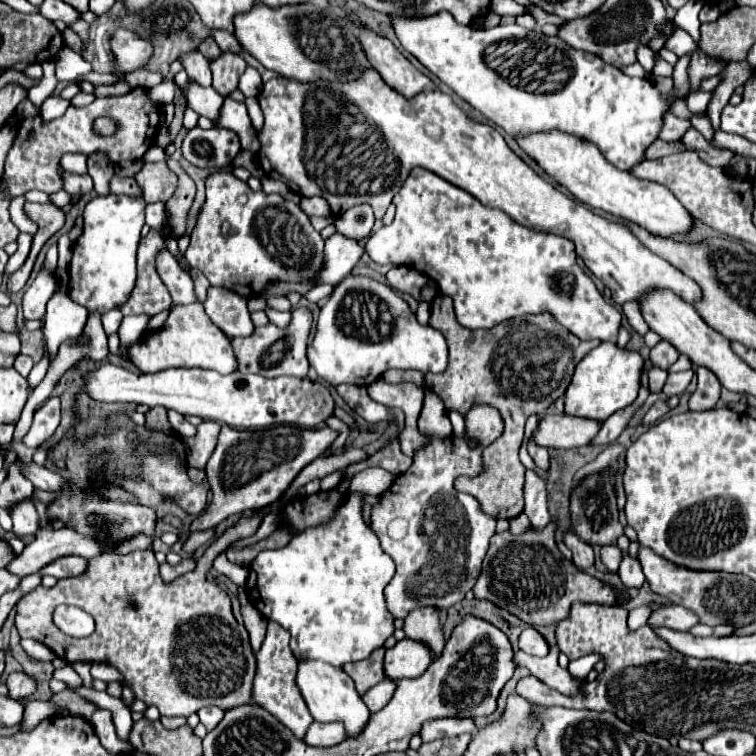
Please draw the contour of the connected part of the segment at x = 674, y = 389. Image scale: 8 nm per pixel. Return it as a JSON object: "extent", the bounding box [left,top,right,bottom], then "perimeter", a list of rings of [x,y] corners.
{"extent":[662,369,693,398],"perimeter":[[[693,369],[683,372],[670,373],[662,389],[662,392],[664,392],[668,398],[682,394],[691,382],[693,375]]]}

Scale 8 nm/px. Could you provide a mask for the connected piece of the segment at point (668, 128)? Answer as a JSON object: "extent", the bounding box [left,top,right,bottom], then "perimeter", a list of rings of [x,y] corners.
{"extent":[660,113,692,141],"perimeter":[[[666,113],[666,125],[660,133],[660,139],[662,141],[682,141],[688,129],[692,129],[692,123],[688,119],[678,119],[674,113]]]}

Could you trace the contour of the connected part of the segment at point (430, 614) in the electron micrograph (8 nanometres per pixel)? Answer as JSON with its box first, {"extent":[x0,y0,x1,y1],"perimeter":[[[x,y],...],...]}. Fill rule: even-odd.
{"extent":[404,607,446,659],"perimeter":[[[418,607],[412,609],[404,619],[404,633],[406,639],[422,641],[434,659],[438,659],[444,651],[446,637],[444,637],[444,625],[440,621],[440,609],[438,607]]]}

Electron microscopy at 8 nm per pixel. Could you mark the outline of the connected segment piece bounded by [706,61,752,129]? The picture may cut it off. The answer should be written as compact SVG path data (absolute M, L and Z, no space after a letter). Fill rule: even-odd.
M732 61L726 65L726 69L722 71L722 83L716 87L714 91L714 99L710 103L710 107L706 109L708 113L708 119L712 121L714 129L720 127L720 113L722 109L728 105L728 99L730 95L742 87L746 81L748 81L748 75L752 73L752 67L748 61Z

